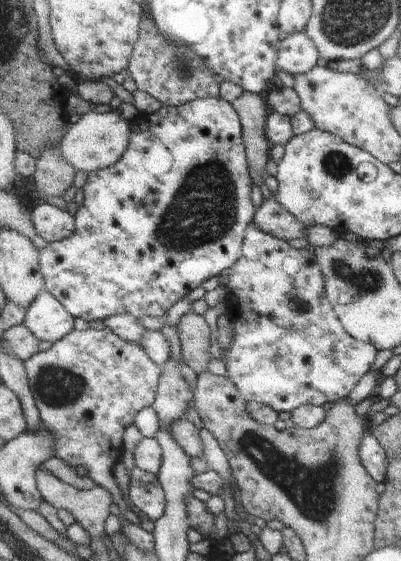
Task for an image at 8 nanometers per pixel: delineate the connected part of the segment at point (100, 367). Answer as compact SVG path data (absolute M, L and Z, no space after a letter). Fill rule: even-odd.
M109 327L101 330L90 328L86 331L74 329L64 339L58 340L47 351L32 356L26 364L31 390L43 425L56 438L56 456L71 466L85 466L87 474L99 487L106 488L120 507L126 510L130 502L121 493L113 477L113 466L123 456L123 432L129 424L134 424L137 414L145 408L153 407L158 395L158 384L162 379L161 366L155 364L147 351L137 343L127 342Z

